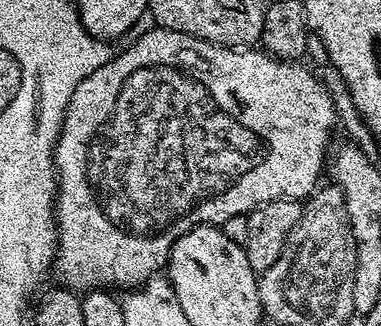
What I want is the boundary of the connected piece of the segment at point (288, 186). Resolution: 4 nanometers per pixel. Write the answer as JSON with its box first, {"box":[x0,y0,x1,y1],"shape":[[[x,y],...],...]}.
{"box":[54,27,336,291],"shape":[[[152,27],[129,49],[115,54],[94,75],[82,79],[74,91],[64,113],[64,125],[56,141],[56,259],[54,273],[61,277],[63,284],[72,291],[132,291],[143,286],[145,281],[157,276],[167,266],[174,243],[199,225],[223,226],[226,219],[242,217],[271,201],[304,199],[321,184],[320,173],[325,172],[329,156],[328,140],[336,125],[336,105],[328,89],[304,66],[304,63],[282,61],[267,51],[255,53],[255,48],[228,49],[173,29]]]}

